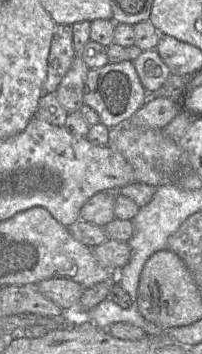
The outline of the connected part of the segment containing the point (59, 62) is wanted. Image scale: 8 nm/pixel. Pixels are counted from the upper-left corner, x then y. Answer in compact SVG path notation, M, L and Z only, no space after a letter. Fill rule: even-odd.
M57 25L50 45L43 93L55 93L74 57L72 25Z

